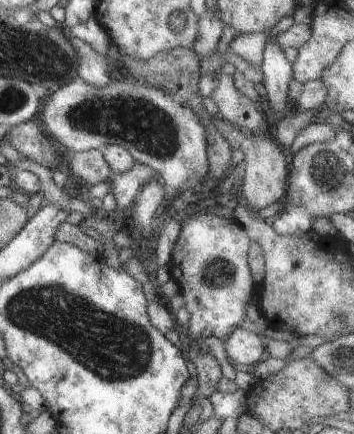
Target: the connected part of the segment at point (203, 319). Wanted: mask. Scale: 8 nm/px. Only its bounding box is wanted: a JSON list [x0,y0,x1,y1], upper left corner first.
[167,209,259,343]

